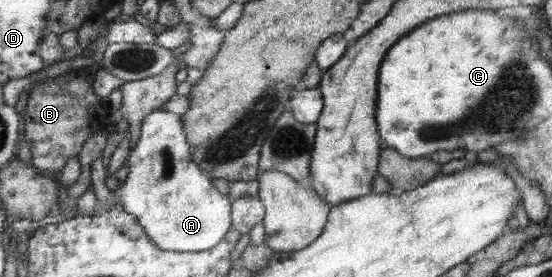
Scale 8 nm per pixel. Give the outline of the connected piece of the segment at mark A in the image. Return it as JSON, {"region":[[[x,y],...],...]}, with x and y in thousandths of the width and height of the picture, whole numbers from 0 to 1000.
{"region":[[[293,383],[266,415],[254,451],[252,505],[234,545],[230,621],[219,664],[205,686],[210,744],[243,776],[257,830],[270,852],[281,892],[324,913],[366,910],[388,899],[418,830],[417,751],[420,722],[402,704],[382,668],[382,643],[364,632],[364,610],[344,563],[337,477],[330,455],[328,412],[299,404]]]}

